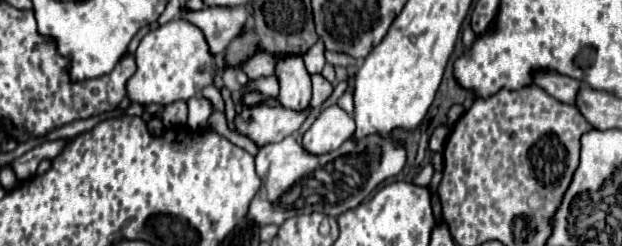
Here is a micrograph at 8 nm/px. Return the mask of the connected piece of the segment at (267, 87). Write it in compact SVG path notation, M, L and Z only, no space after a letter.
M262 76L262 78L256 78L256 80L248 80L248 84L240 86L238 90L234 90L230 96L232 96L232 102L234 102L234 108L236 108L236 114L242 114L246 108L254 108L254 106L262 106L262 102L258 104L244 104L244 96L250 94L250 92L260 92L264 96L270 96L270 98L276 98L278 96L278 80L274 76Z

